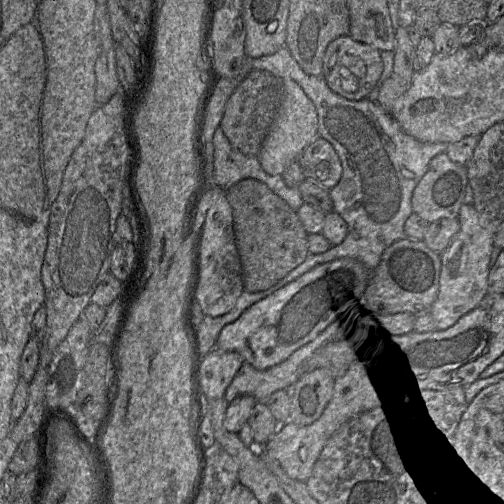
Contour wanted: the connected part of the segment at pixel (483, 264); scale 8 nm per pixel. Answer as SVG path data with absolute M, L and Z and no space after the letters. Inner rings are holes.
M462 204L457 218L460 229L440 253L439 291L428 310L435 323L435 330L450 328L463 315L474 309L488 293L490 255L493 249L491 235L483 227L482 220L473 205Z

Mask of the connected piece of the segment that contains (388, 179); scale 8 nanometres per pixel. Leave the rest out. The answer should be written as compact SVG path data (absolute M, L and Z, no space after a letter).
M286 45L271 55L251 58L251 70L266 70L279 79L289 77L297 82L306 95L312 100L316 107L318 117L318 135L327 140L339 156L342 175L339 182L330 189L330 197L333 202L333 210L337 212L346 222L348 231L342 242L332 245L327 251L320 254L308 254L306 259L284 278L267 290L259 292L248 292L243 290L238 297L234 307L220 316L204 316L198 325L198 339L200 352L203 355L214 348L218 334L222 328L235 321L242 312L252 304L274 293L286 284L297 279L315 266L338 258L350 257L359 260L371 272L380 262L385 249L399 239L405 238L404 224L412 213L411 198L415 187L428 169L429 163L436 155L443 153L448 148L447 143L425 143L405 133L392 116L376 101L367 98L360 100L349 100L333 92L327 85L323 76L307 74L292 56Z

